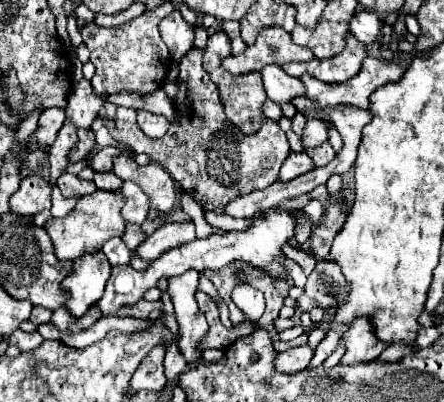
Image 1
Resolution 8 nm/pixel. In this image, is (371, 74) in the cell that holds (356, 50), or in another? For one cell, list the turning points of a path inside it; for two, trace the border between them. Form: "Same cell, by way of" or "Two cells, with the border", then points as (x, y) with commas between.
Two cells, with the border (301, 78), (302, 75), (308, 74), (324, 83), (345, 83), (348, 79), (353, 79), (358, 75), (362, 70), (363, 60), (366, 60), (367, 57)

